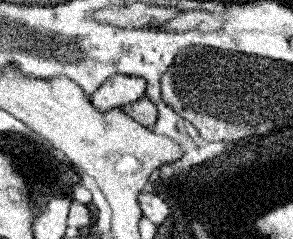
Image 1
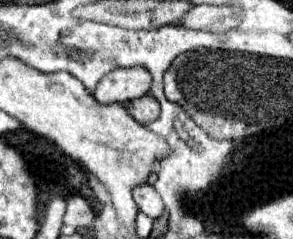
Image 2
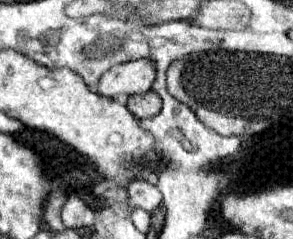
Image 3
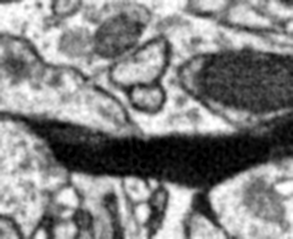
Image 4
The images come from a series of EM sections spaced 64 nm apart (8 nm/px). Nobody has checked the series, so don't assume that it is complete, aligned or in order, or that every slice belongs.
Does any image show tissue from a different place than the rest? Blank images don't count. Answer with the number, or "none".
none

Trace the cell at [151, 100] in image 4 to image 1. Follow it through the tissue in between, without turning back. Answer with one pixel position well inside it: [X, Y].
[143, 112]

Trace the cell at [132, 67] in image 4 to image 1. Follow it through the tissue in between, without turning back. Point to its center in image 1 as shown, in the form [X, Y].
[122, 90]

